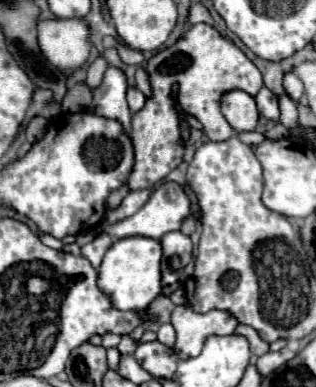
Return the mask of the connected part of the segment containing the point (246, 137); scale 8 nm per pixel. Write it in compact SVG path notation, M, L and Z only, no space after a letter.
M242 131L242 133L236 133L236 137L250 147L256 147L258 143L264 141L264 135L260 131Z

